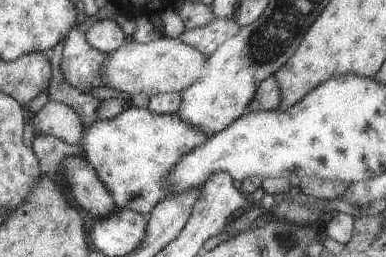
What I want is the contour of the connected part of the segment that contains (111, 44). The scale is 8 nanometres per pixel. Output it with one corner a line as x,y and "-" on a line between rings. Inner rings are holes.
112,18
93,21
85,30
85,39
95,50
113,52
123,46
125,35

